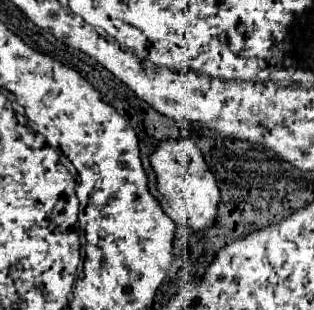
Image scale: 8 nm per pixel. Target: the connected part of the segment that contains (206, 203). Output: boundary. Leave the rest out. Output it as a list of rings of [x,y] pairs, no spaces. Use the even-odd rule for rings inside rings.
[[[189,138],[162,139],[156,145],[154,153],[150,155],[150,165],[158,177],[158,191],[172,205],[170,207],[172,211],[168,211],[168,215],[178,225],[188,225],[192,231],[206,231],[216,221],[220,191],[218,191],[212,171],[208,169],[206,161],[204,161],[202,151]]]

